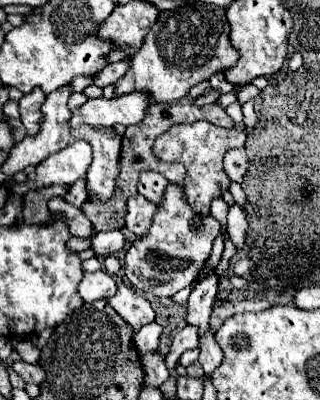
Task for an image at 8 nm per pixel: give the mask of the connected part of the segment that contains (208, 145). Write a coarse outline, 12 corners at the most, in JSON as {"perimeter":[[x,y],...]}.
{"perimeter":[[173,125],[155,155],[185,165],[185,195],[199,213],[227,189],[223,155],[243,129]]}

